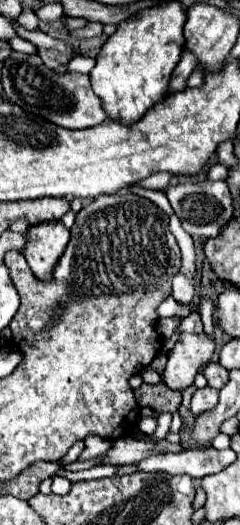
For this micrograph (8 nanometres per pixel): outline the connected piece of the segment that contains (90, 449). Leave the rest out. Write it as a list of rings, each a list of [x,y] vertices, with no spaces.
[[[89,436],[89,438],[85,438],[85,450],[81,452],[79,460],[97,458],[97,456],[101,456],[109,446],[111,446],[111,440],[105,440],[105,438],[101,438],[101,436]]]

